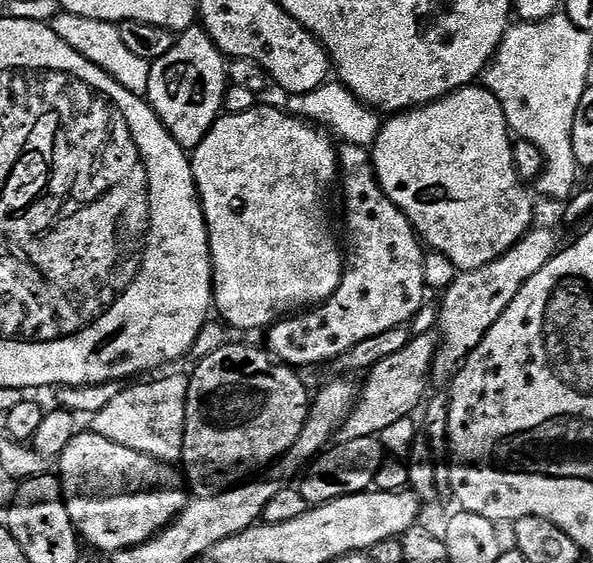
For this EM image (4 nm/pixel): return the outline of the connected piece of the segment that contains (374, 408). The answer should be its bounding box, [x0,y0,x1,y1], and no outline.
[339,332,438,440]

